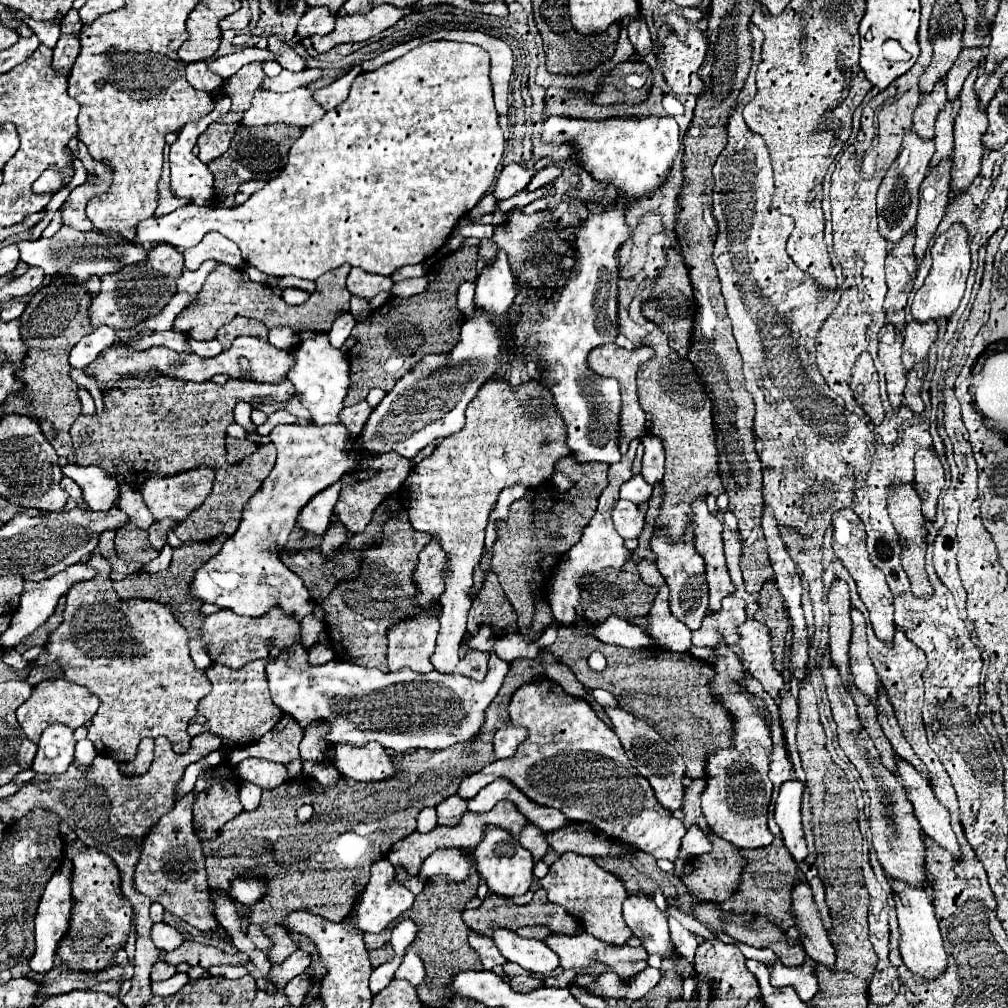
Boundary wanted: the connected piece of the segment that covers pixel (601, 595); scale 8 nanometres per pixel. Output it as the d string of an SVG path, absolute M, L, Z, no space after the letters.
M646 518L646 528L642 536L638 538L638 548L632 552L630 556L632 560L628 560L628 564L624 564L622 568L604 568L600 572L580 576L580 608L584 610L584 616L588 620L604 620L604 616L610 616L610 614L616 614L624 620L634 618L634 616L648 616L652 608L652 600L658 594L658 588L642 582L636 562L642 558L656 562L656 554L650 550L652 530L654 530L654 520Z

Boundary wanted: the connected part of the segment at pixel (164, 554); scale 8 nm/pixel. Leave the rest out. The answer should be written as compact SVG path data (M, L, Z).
M166 544L166 546L160 550L158 560L154 562L154 566L158 566L160 570L166 570L166 568L170 566L170 560L172 560L172 546L170 546L170 544Z

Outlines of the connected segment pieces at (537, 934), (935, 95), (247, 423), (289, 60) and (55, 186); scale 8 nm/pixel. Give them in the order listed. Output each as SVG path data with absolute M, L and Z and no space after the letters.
M528 926L528 928L520 928L516 934L518 934L518 936L524 936L524 938L544 940L544 938L550 934L550 930L548 930L548 928L542 928L542 926Z
M944 78L940 82L936 82L934 90L928 94L922 94L918 108L914 110L914 130L924 136L924 138L932 138L934 136L934 122L936 116L940 112L940 108L944 108L946 104L946 84Z
M238 404L238 406L234 408L234 414L236 414L234 420L248 432L257 432L256 426L250 418L250 412L252 412L252 406L250 406L250 404Z
M274 36L268 38L268 50L274 54L274 60L276 60L282 68L286 68L286 70L300 72L300 70L306 68L306 66L304 66L304 60L302 60L288 44L284 44L282 40L278 40L278 38L274 38Z
M46 170L36 182L34 182L34 192L58 192L64 186L68 186L72 180L72 170L68 170L68 176L60 176L56 170Z

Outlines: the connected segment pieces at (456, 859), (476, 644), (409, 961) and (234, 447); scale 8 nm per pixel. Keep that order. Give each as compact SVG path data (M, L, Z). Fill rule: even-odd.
M448 848L448 850L436 850L432 852L420 866L418 876L422 880L430 878L430 876L446 876L454 882L466 880L466 856L456 850L456 848Z
M488 626L480 628L478 634L468 636L469 646L482 651L492 652L494 642L496 642L496 638L494 638L494 634L492 634L492 630Z
M408 948L400 968L396 970L396 978L406 978L412 986L420 986L424 982L424 976L426 976L426 970L424 970L424 962L422 962L418 950Z
M226 438L226 460L230 464L238 464L240 460L244 460L246 456L250 456L252 452L256 452L256 444L252 440L238 440L238 438Z

